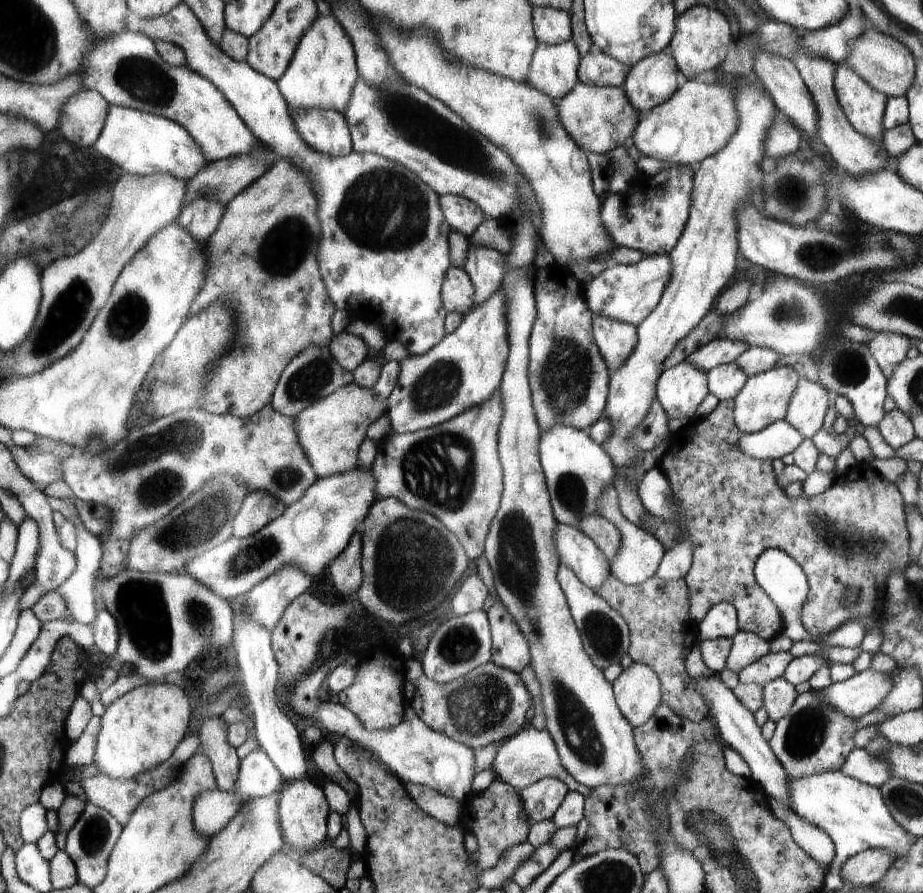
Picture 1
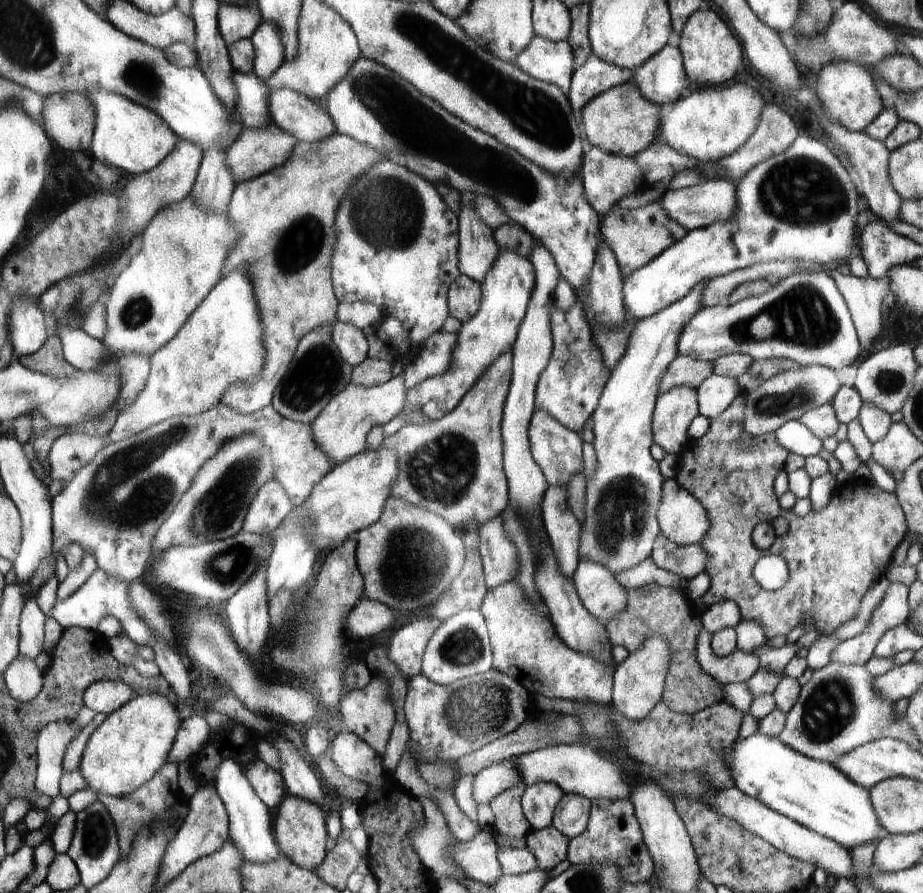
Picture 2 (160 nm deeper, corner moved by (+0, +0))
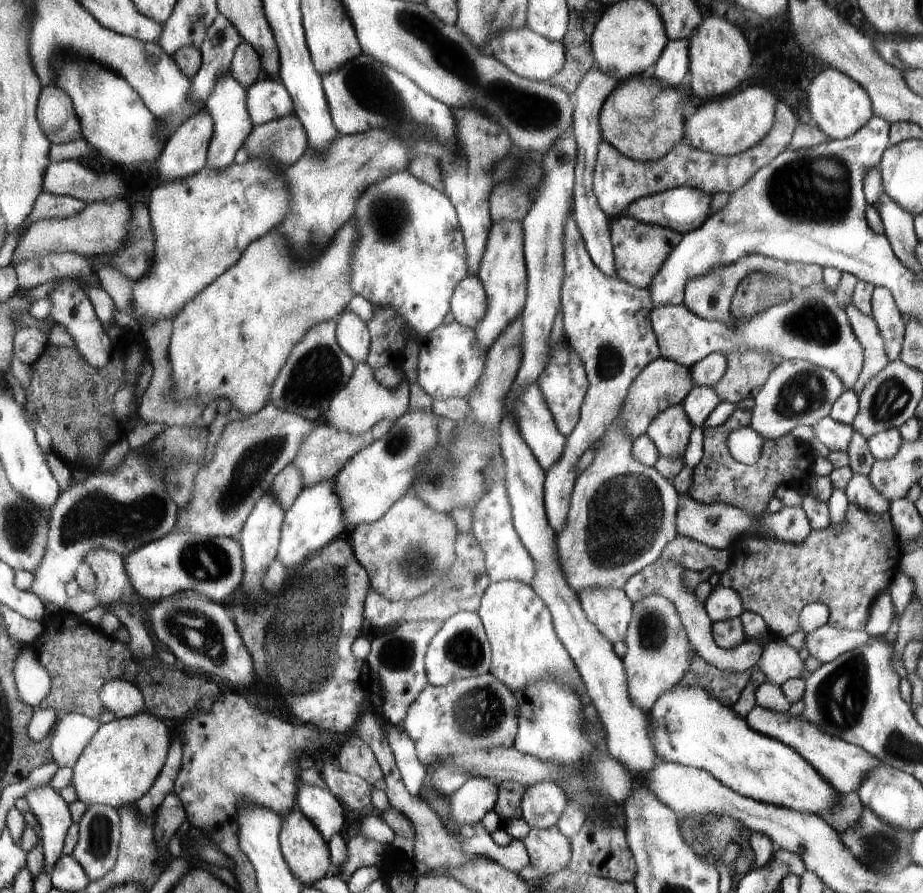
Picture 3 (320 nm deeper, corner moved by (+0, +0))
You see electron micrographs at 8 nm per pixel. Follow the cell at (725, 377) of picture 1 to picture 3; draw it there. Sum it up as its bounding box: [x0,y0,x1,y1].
[682,387,721,428]

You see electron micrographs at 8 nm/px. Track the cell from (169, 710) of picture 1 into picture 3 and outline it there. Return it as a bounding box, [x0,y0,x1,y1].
[71,712,170,810]

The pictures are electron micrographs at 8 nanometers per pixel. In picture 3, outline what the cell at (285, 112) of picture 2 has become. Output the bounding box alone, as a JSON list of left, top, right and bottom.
[245,77,296,126]

